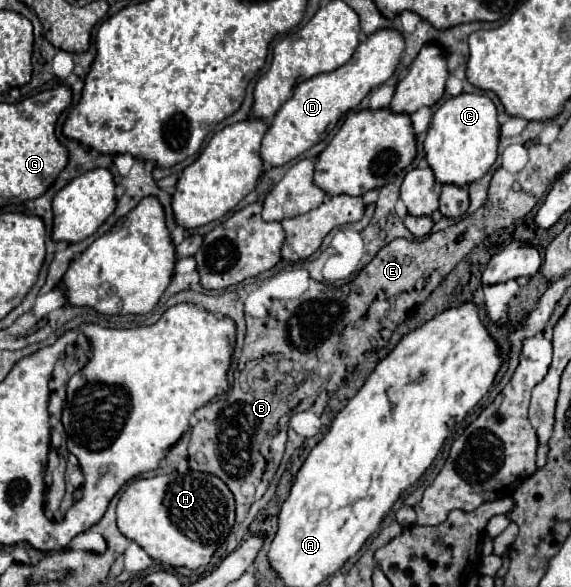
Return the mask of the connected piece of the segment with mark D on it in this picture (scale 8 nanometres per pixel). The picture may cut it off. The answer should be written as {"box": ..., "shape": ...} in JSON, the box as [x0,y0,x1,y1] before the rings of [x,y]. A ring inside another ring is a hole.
{"box":[262,30,404,166],"shape":[[[376,30],[356,48],[354,56],[340,68],[316,74],[296,86],[294,96],[282,104],[270,120],[270,128],[262,140],[262,160],[266,166],[282,166],[322,140],[330,122],[340,120],[348,110],[354,110],[362,98],[376,86],[384,84],[396,70],[404,52],[404,38],[398,30]]]}

